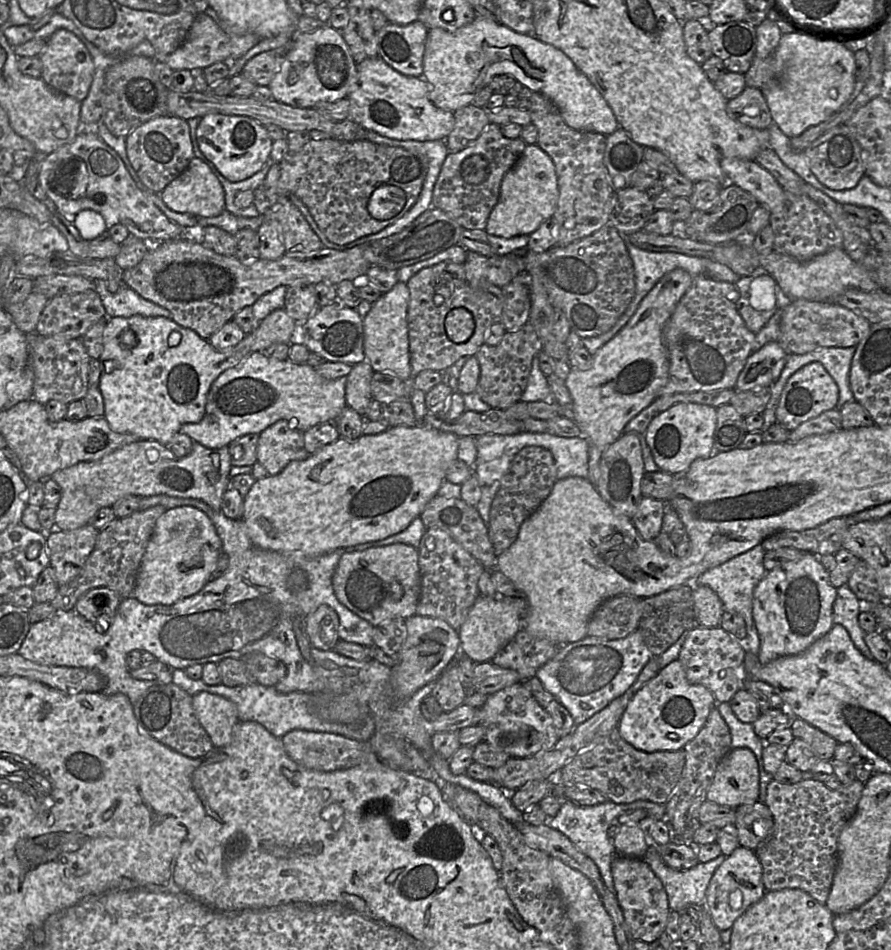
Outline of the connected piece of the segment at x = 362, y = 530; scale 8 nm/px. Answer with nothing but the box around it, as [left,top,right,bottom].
[242,424,459,557]

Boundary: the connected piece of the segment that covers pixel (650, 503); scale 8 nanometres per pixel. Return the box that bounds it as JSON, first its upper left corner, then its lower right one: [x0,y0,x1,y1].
[632,496,667,541]

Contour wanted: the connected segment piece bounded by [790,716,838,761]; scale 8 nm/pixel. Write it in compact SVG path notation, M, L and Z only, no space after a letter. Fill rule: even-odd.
M790 716L790 729L794 738L799 738L806 742L818 760L830 761L833 759L835 747L838 742L812 726L805 720Z

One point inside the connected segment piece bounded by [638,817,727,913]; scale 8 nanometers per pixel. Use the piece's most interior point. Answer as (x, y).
(688, 887)

